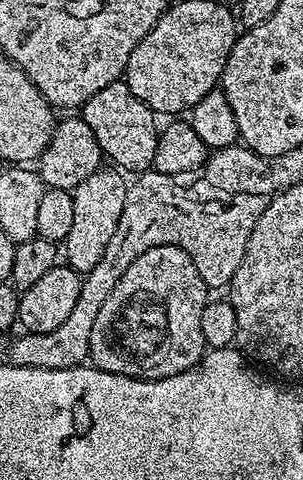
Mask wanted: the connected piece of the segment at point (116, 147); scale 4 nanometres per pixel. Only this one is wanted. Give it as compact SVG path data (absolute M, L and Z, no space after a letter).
M124 81L107 85L107 89L99 89L99 93L95 93L95 97L88 99L80 108L79 115L87 121L87 125L91 125L91 133L95 133L95 141L99 141L101 154L108 162L109 159L113 162L110 164L125 173L140 173L152 168L159 119L150 107L135 97L135 93L131 93Z

